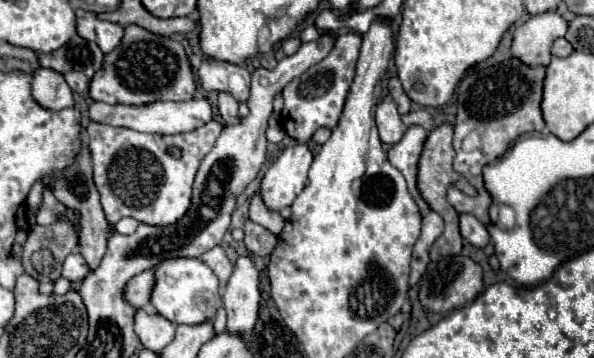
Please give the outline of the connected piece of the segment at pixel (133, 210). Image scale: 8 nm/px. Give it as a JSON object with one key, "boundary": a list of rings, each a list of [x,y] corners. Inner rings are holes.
{"boundary":[[[91,121],[87,125],[87,137],[89,137],[89,151],[93,157],[93,175],[95,175],[95,185],[99,189],[101,205],[109,225],[113,227],[121,217],[133,217],[147,225],[171,225],[177,219],[181,219],[191,205],[191,185],[197,167],[213,147],[221,131],[223,125],[217,121],[205,123],[189,133],[177,133],[177,135],[151,135],[127,127],[111,127],[111,125],[101,125]],[[169,147],[181,149],[181,157],[173,157],[169,153]]]}

